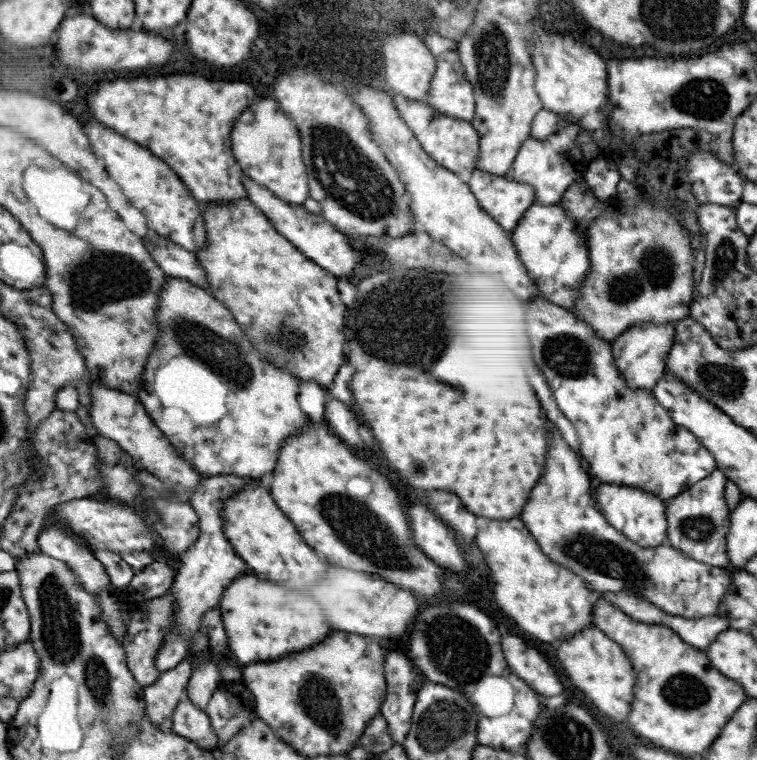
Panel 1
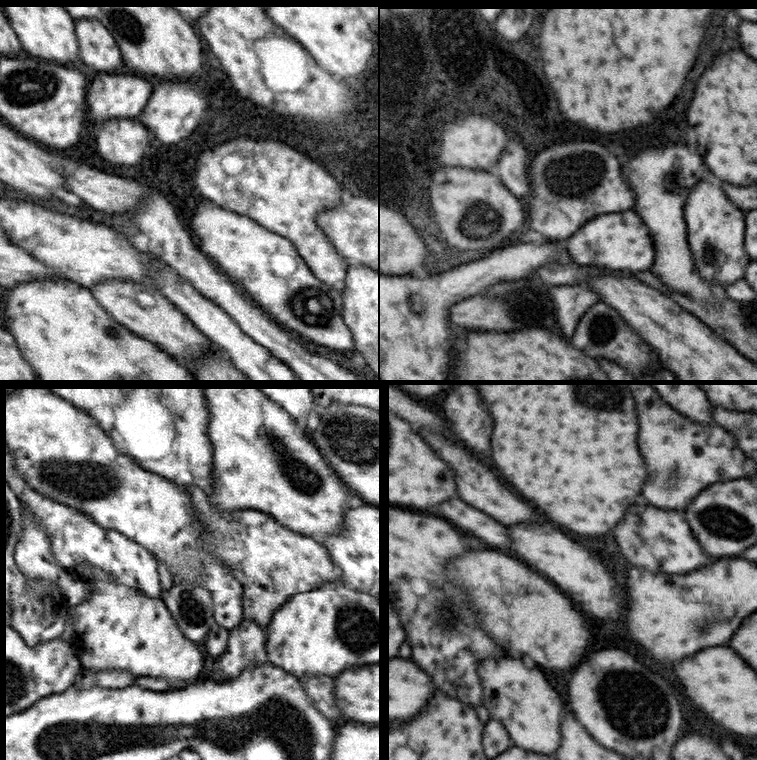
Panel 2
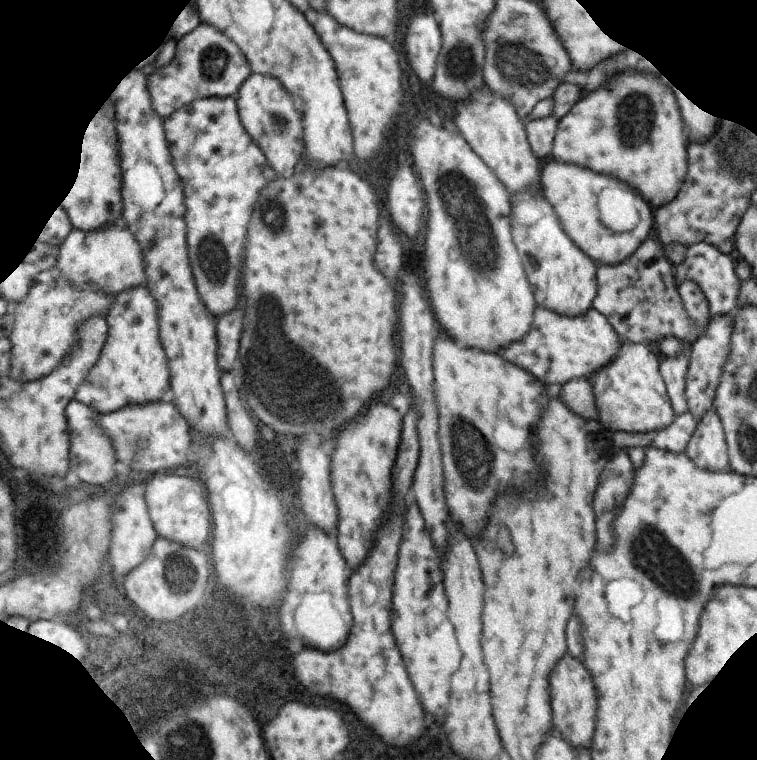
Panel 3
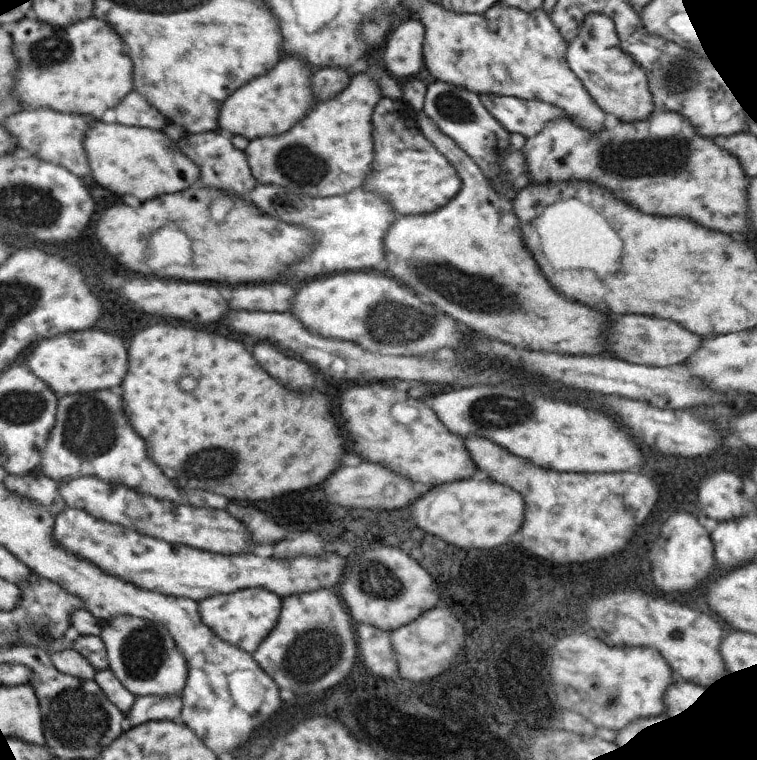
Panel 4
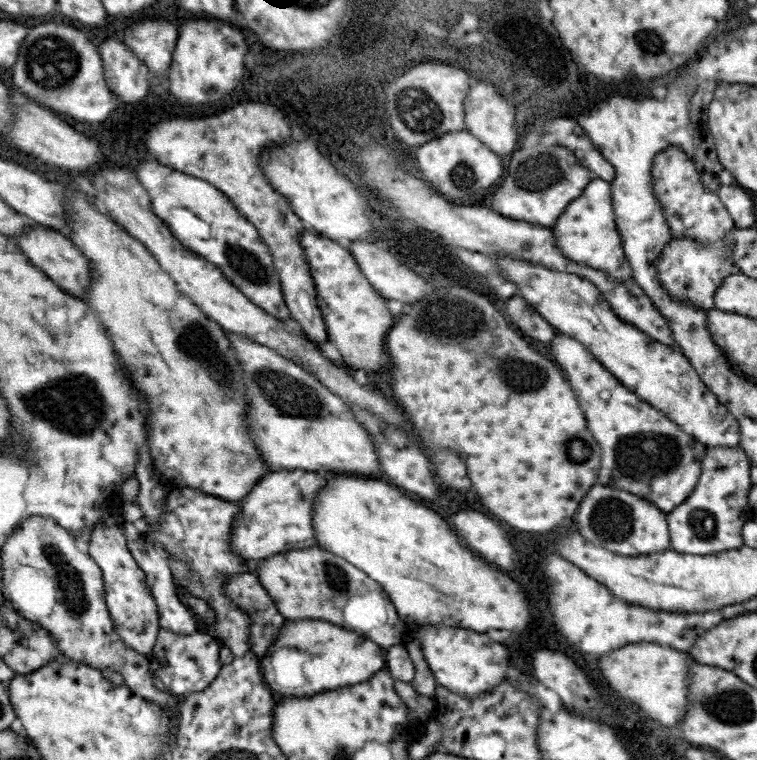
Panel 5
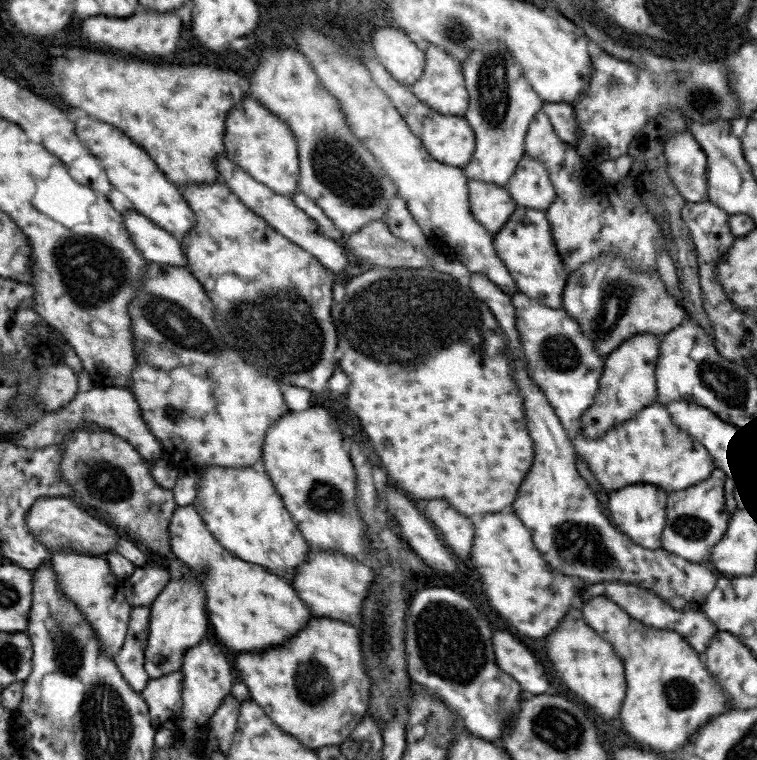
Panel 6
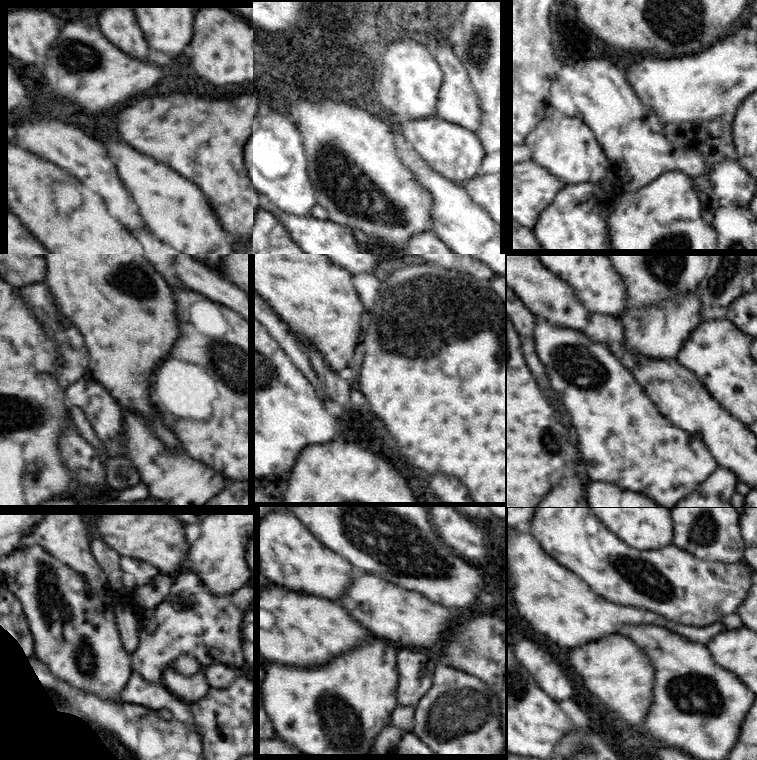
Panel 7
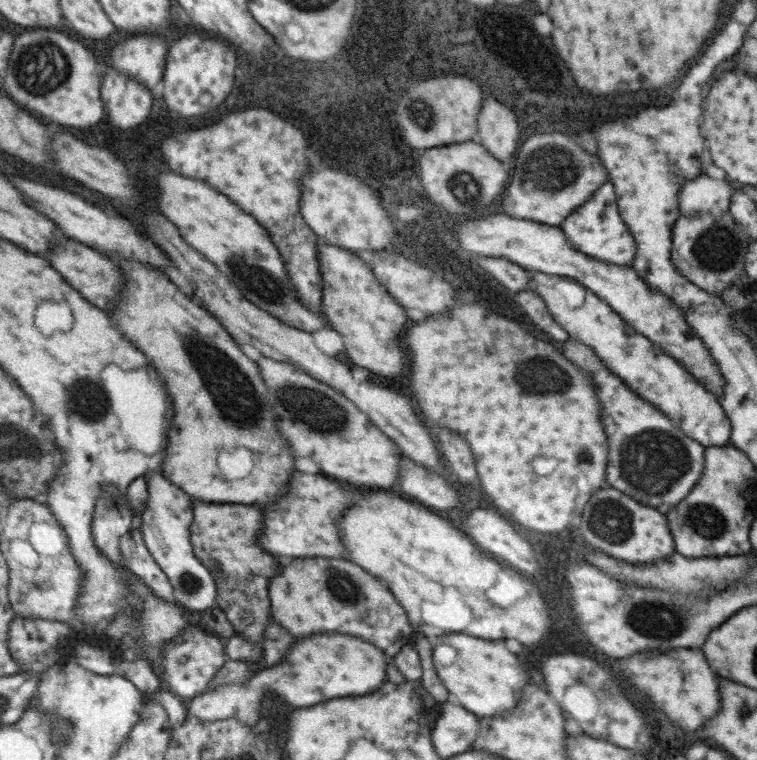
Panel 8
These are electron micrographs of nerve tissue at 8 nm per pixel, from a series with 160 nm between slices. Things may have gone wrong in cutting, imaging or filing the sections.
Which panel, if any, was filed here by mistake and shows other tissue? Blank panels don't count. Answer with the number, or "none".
none

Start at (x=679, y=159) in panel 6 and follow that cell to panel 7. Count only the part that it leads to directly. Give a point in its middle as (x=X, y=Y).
(x=733, y=185)

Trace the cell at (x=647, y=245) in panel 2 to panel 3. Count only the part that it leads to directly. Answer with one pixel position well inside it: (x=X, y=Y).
(x=132, y=369)

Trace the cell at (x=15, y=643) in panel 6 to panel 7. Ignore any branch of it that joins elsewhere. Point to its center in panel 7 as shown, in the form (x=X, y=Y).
(x=135, y=755)

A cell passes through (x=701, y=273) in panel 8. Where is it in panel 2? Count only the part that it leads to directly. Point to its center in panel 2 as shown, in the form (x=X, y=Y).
(x=715, y=230)

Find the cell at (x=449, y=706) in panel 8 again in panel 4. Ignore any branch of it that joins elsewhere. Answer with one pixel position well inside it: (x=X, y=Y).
(x=133, y=110)

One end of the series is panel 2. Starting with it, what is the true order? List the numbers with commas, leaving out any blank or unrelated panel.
2, 4, 8, 5, 3, 7, 1, 6

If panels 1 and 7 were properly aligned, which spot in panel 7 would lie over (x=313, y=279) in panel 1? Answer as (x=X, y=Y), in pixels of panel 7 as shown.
(x=315, y=274)

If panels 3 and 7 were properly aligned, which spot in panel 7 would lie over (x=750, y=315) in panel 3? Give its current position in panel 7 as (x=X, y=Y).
(x=127, y=669)

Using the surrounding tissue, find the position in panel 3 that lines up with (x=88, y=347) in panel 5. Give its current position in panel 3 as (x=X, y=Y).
(x=586, y=586)

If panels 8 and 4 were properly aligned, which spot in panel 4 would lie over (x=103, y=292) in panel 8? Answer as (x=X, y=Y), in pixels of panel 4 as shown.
(x=664, y=333)

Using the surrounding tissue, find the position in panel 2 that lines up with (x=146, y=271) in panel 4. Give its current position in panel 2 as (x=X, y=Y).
(x=546, y=587)

